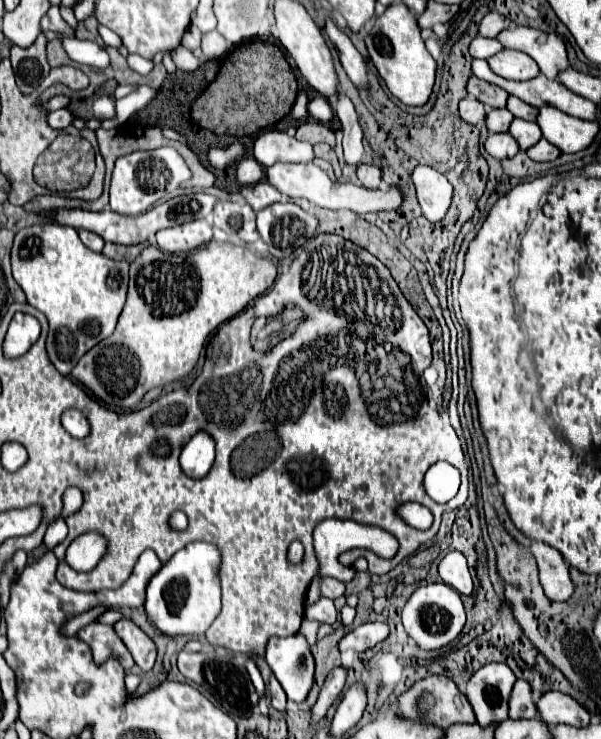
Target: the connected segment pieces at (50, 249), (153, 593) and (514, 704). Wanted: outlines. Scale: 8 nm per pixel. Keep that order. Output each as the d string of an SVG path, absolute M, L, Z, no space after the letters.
M47 223L47 225L33 225L17 231L11 249L11 265L13 265L15 281L21 285L21 289L27 295L27 303L39 309L49 319L47 353L51 363L57 367L61 375L69 375L85 351L89 351L91 347L95 347L99 341L103 341L115 331L117 319L127 299L129 263L113 261L103 253L85 249L85 245L81 245L79 235L73 227Z
M189 543L177 551L147 587L145 611L153 625L165 635L203 635L213 619L221 613L221 583L219 583L221 551L213 543Z
M515 681L509 699L509 719L535 719L537 709L531 701L531 687L527 681Z

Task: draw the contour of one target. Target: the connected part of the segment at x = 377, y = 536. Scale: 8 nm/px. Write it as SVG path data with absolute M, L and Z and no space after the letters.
M325 519L325 521L321 521L321 523L315 527L313 539L315 539L317 557L319 557L319 561L321 561L321 571L319 571L319 575L317 575L317 577L311 581L311 585L309 585L309 591L307 591L307 605L315 603L315 601L319 599L319 583L317 583L319 577L323 577L323 575L339 577L339 581L343 581L343 583L347 583L347 581L353 579L355 569L353 569L353 567L343 567L343 565L337 561L337 557L339 557L343 551L357 549L357 547L365 547L365 549L369 549L369 551L373 551L373 553L379 553L379 555L385 557L385 559L393 559L393 557L397 555L397 549L399 549L399 543L397 543L397 539L395 539L391 533L387 533L387 531L383 531L383 529L377 529L377 527L373 527L373 525L367 527L367 525L361 525L361 523L355 523L355 521L341 521L341 519Z

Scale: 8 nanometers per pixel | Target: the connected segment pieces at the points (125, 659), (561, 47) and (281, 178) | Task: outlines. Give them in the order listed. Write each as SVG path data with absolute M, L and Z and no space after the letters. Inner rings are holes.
M93 623L93 625L87 625L83 627L79 633L77 633L79 639L83 639L91 651L93 651L93 659L97 663L103 663L105 659L109 657L115 657L123 667L125 671L131 671L131 667L135 665L129 649L125 649L125 643L117 637L113 625L105 625L105 623Z
M513 25L513 29L505 29L505 33L497 35L497 39L501 39L501 45L507 49L527 53L549 79L555 79L561 69L569 67L565 43L555 33Z
M277 163L267 167L267 181L279 189L279 193L283 193L285 197L291 199L307 199L319 207L327 207L327 209L351 209L357 213L367 213L367 211L375 211L375 209L397 209L401 205L401 193L397 187L391 187L387 193L383 191L369 191L365 187L357 187L351 183L333 183L325 171L321 171L317 165L313 163Z

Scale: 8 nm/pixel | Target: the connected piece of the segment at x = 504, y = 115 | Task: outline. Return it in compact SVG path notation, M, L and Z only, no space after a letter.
M489 109L485 117L485 125L489 133L501 133L507 131L513 121L513 115L507 109Z

